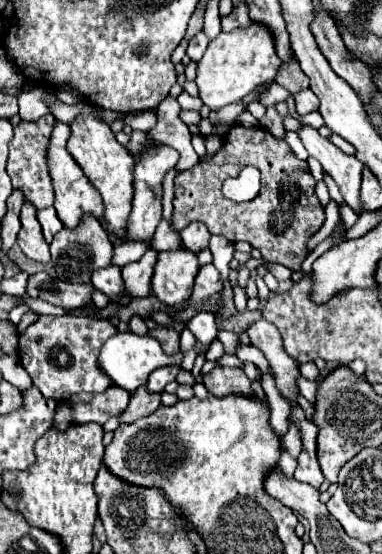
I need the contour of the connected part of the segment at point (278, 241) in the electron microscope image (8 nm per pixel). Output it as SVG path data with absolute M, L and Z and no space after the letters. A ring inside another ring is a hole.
M236 123L224 135L224 145L222 145L222 149L214 157L210 157L206 161L200 161L192 169L176 175L176 179L174 179L174 185L176 185L176 191L174 191L174 229L176 231L182 231L182 227L186 223L190 223L190 221L202 221L202 223L206 223L206 227L210 229L210 233L224 235L232 243L246 241L252 247L256 247L266 261L270 261L270 263L282 263L288 269L298 269L302 265L302 261L308 257L308 247L306 247L308 245L308 239L326 221L324 207L320 205L320 201L318 201L318 197L314 193L316 179L312 177L312 173L306 167L308 167L308 163L306 161L300 161L290 151L290 147L286 145L284 139L272 137L262 127L246 129L246 127L242 127L242 125ZM244 165L254 165L254 167L260 169L260 173L262 173L260 193L252 201L248 201L248 203L228 201L222 195L220 187L222 187L224 179L238 177L238 173L240 173L240 169Z

